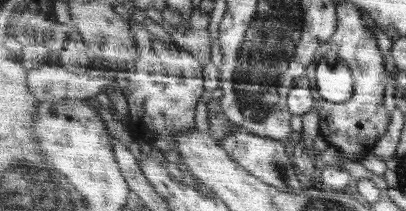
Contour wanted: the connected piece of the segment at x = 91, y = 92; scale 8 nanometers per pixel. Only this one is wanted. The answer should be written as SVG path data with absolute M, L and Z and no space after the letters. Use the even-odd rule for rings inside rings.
M48 63L38 69L28 69L28 83L32 92L40 98L41 102L52 102L60 104L64 99L80 99L86 100L95 97L98 93L108 91L108 87L112 87L117 81L118 69L107 70L101 68L89 68L84 73L73 73L68 71L66 67L56 66Z

